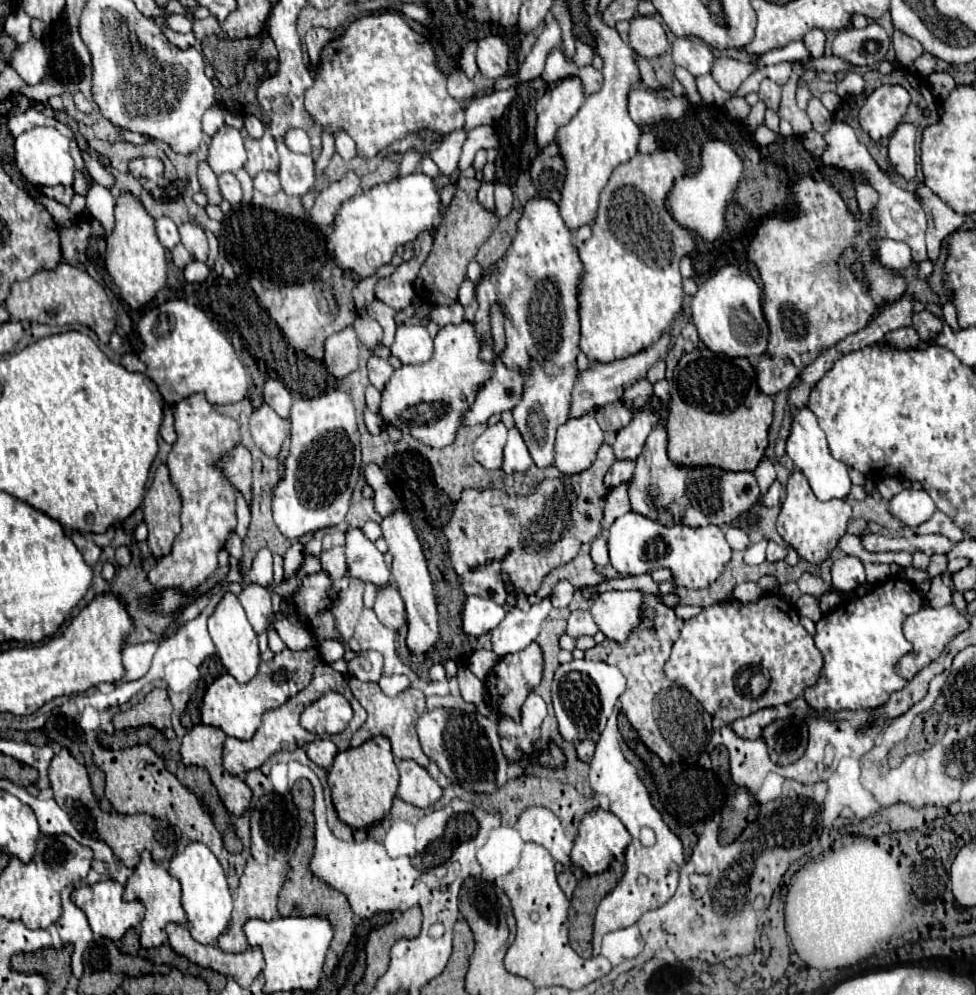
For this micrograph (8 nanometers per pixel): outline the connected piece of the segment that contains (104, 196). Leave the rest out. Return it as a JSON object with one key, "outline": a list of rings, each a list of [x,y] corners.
{"outline":[[[92,185],[88,195],[86,195],[86,209],[90,211],[90,215],[94,219],[100,221],[100,225],[104,227],[106,237],[112,235],[114,229],[114,209],[116,209],[116,199],[110,193],[110,189],[100,187],[100,185]]]}

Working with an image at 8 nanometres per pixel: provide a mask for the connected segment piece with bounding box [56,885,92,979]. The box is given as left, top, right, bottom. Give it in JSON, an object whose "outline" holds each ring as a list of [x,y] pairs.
{"outline":[[[68,885],[64,891],[62,891],[62,917],[58,919],[56,927],[58,927],[58,933],[62,943],[64,945],[74,945],[74,953],[72,953],[72,973],[76,979],[80,979],[76,975],[76,965],[78,961],[82,963],[82,953],[86,949],[86,945],[92,941],[92,931],[90,931],[90,925],[86,921],[86,915],[70,901],[70,893],[72,893],[72,885]]]}

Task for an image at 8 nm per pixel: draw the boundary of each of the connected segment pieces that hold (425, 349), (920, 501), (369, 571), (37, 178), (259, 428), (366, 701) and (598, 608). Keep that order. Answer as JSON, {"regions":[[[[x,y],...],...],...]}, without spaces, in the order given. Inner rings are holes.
{"regions":[[[[404,325],[396,329],[392,355],[404,365],[422,365],[432,359],[434,343],[424,325]]],[[[902,489],[888,501],[888,511],[906,527],[916,527],[934,515],[936,505],[924,489]]],[[[360,529],[346,531],[346,561],[348,573],[376,587],[386,587],[392,579],[390,567],[384,561],[384,555],[376,549],[372,541],[364,537]]],[[[34,127],[30,131],[24,131],[22,135],[16,137],[14,149],[16,149],[18,169],[34,185],[44,185],[44,187],[72,185],[74,171],[76,171],[74,159],[70,155],[68,139],[56,127]]],[[[262,405],[250,417],[250,431],[254,443],[264,451],[264,455],[278,457],[290,425],[288,421],[280,419],[268,405]]],[[[350,677],[350,689],[352,689],[352,695],[360,701],[360,705],[368,711],[368,719],[366,723],[354,733],[352,741],[350,741],[350,747],[360,747],[364,741],[372,739],[372,737],[386,737],[390,739],[392,743],[392,753],[394,753],[394,759],[396,761],[402,761],[402,759],[412,759],[416,761],[420,767],[428,767],[428,757],[422,753],[420,749],[420,743],[418,743],[418,735],[416,735],[416,717],[420,717],[420,713],[426,711],[426,695],[418,689],[406,689],[402,693],[398,693],[396,697],[386,697],[378,683],[362,683],[358,681],[356,677]]],[[[604,591],[594,599],[590,613],[608,639],[622,643],[640,621],[640,603],[640,591]]]]}

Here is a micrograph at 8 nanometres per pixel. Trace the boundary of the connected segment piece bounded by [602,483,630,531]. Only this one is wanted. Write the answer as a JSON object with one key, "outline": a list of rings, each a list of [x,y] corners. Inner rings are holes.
{"outline":[[[628,483],[612,489],[606,497],[604,505],[604,515],[602,515],[602,531],[608,531],[610,525],[624,513],[630,511],[630,501],[628,501]]]}

